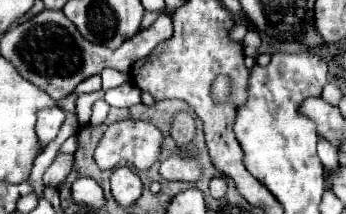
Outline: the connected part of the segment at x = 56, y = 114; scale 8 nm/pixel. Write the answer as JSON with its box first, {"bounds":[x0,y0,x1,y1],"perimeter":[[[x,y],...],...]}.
{"bounds":[36,108,66,146],"perimeter":[[[56,108],[40,110],[38,124],[36,124],[36,132],[38,132],[38,138],[40,138],[40,142],[44,146],[50,144],[56,138],[56,134],[58,134],[60,126],[64,124],[64,120],[66,120],[65,114],[56,110]]]}

